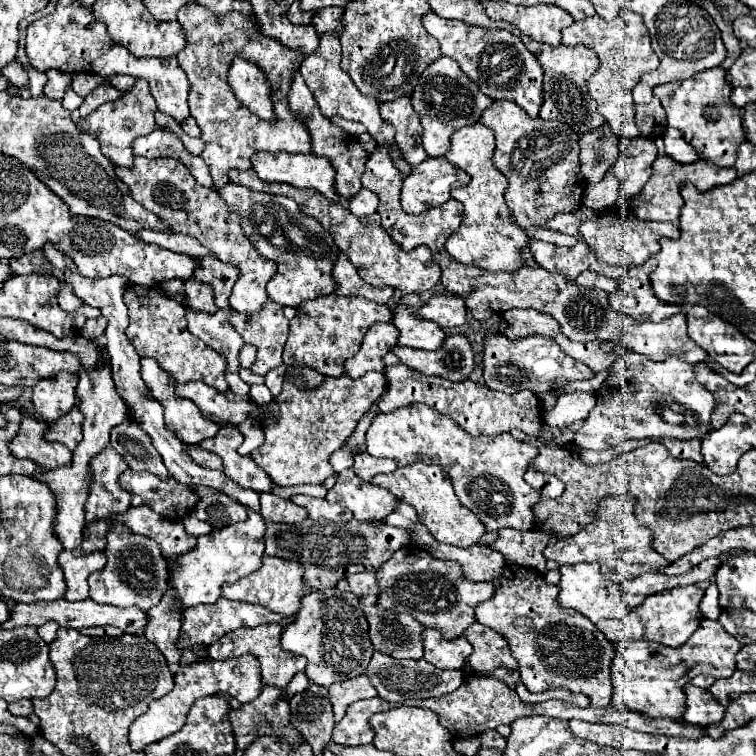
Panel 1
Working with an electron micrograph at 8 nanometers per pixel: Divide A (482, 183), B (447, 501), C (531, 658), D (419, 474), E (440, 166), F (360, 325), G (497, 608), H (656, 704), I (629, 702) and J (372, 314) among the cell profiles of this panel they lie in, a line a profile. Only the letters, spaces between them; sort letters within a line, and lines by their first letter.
A
B D
C G
E
F J
H I

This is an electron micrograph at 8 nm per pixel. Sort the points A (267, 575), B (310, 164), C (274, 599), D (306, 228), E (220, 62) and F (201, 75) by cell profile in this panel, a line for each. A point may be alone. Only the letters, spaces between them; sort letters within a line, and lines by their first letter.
A C
B
D
E F

